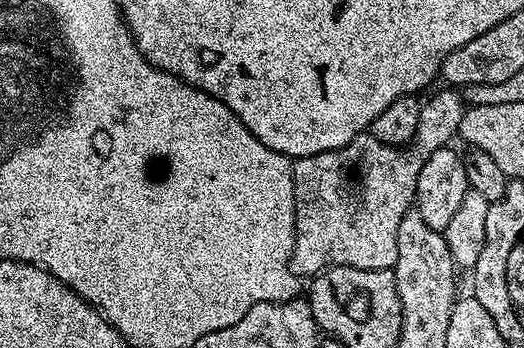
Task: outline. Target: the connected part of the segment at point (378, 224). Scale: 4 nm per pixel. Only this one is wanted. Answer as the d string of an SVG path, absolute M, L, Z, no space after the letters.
M446 89L450 91L438 91L430 100L425 100L420 109L420 125L416 125L416 133L414 139L405 147L393 147L384 141L380 141L375 135L363 133L357 135L352 141L348 141L348 145L344 145L340 149L332 149L324 153L316 153L310 155L310 183L306 183L306 191L310 191L310 199L306 199L306 203L302 203L302 199L294 199L296 205L296 233L294 234L294 252L290 258L290 271L293 275L299 277L313 277L322 274L323 271L331 267L355 267L356 269L364 269L371 271L372 269L393 269L396 265L396 233L400 233L400 221L404 221L404 213L408 213L412 209L414 203L414 194L416 193L416 181L420 177L420 169L424 165L424 161L428 161L428 157L432 157L432 153L436 153L436 149L441 147L450 147L453 139L456 139L458 130L460 129L460 121L464 117L467 104L464 102L461 94L454 89Z

